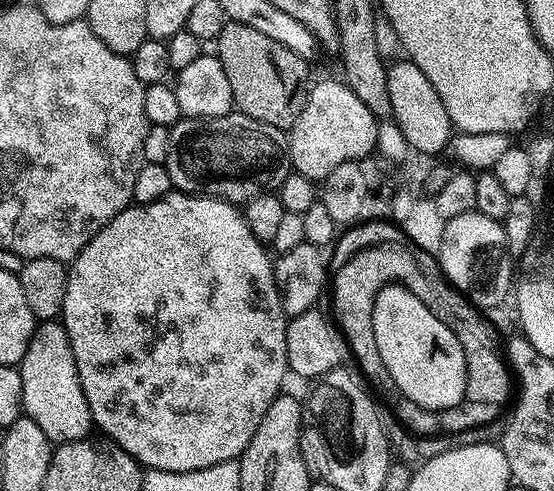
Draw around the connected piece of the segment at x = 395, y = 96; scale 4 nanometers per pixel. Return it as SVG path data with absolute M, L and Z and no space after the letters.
M404 57L400 60L401 63L396 61L388 67L386 77L386 86L390 92L391 122L396 123L401 137L409 143L407 146L413 152L439 156L440 150L449 146L454 134L450 113L446 113L446 105L442 105L442 97L438 97L434 85L430 85L426 73L422 73L422 69L418 69L411 59Z

